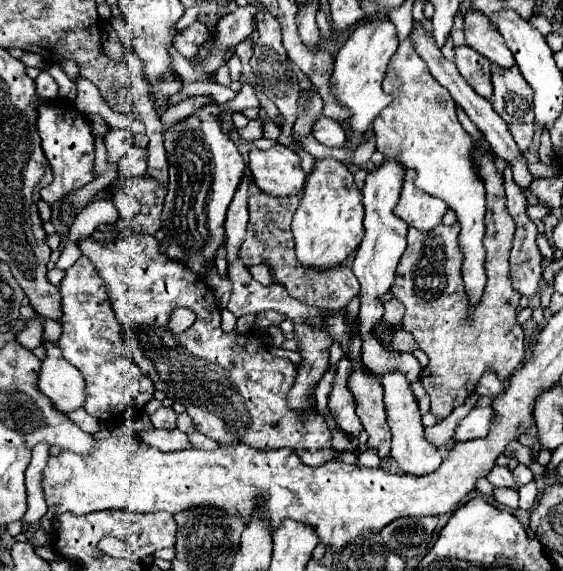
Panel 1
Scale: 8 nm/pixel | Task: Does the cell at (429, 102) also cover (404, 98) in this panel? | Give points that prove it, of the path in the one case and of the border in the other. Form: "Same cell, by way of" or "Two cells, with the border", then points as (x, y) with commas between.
Same cell, by way of (418, 105)

